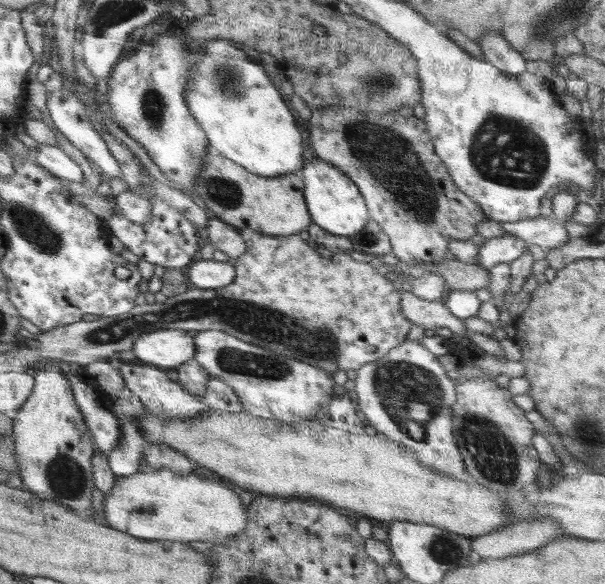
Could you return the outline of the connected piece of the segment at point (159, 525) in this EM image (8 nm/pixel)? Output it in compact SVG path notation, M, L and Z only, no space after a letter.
M169 469L136 472L134 475L116 478L114 487L104 497L104 521L97 524L127 533L139 540L170 540L175 542L208 541L222 543L235 533L246 529L248 509L242 504L235 490L224 483L197 477L195 473L178 475Z

